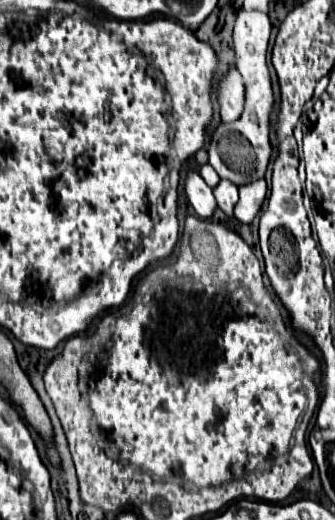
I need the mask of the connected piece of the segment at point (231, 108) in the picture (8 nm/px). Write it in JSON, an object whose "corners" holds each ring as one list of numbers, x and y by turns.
{"corners":[[230,70,226,74,226,78,220,82,220,114,222,114,222,122,234,122,236,118,240,118,242,110,244,110,244,80,240,76,238,70]]}

